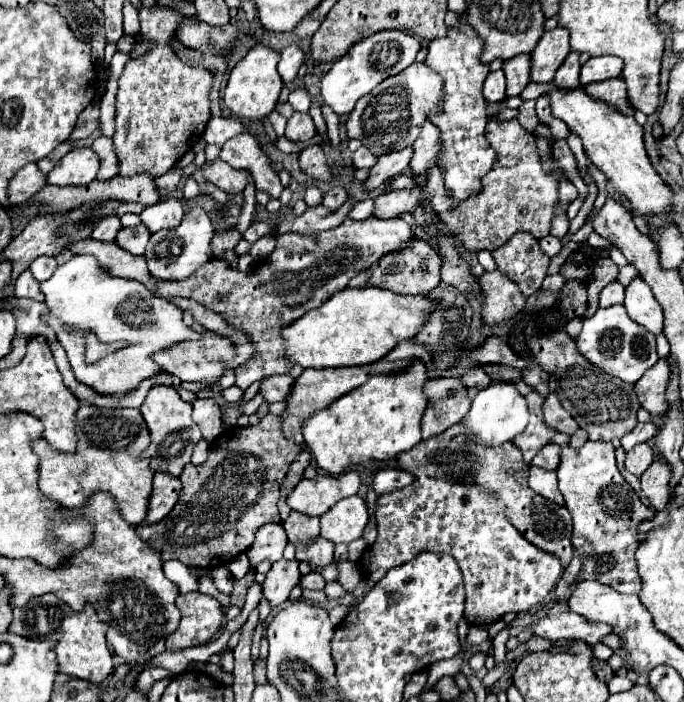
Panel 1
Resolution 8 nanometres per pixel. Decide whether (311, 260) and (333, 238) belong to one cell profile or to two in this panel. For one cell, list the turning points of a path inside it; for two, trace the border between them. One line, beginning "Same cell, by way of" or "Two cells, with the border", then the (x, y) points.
Same cell, by way of (320, 251)

